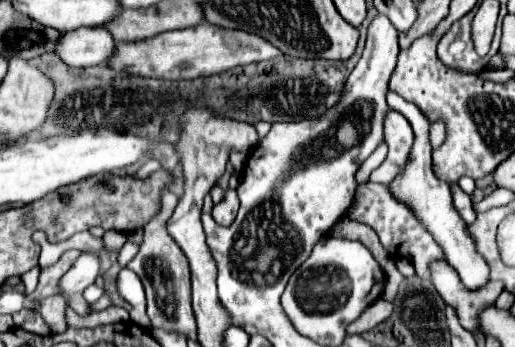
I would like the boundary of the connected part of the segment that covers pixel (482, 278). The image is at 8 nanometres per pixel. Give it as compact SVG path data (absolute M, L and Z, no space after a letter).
M389 92L387 94L387 102L393 110L401 112L409 124L413 126L413 132L415 132L415 144L413 144L413 150L411 150L411 156L409 156L409 162L407 162L407 168L401 176L397 176L389 186L391 186L391 192L401 200L405 202L409 208L413 208L413 212L417 214L417 218L423 222L423 226L433 234L433 238L437 240L437 244L443 248L445 252L445 258L447 262L459 272L459 278L461 282L469 288L469 290L477 290L481 286L485 286L489 282L489 266L485 264L485 260L475 252L475 244L473 244L473 238L467 234L467 224L463 222L463 218L455 212L453 208L453 192L451 192L451 186L443 180L439 180L433 170L431 170L431 154L433 154L433 148L431 148L431 140L429 136L419 136L419 130L421 126L431 126L431 122L427 120L427 116L423 112L419 112L419 108L407 100L403 100L401 96L397 96L395 92Z

